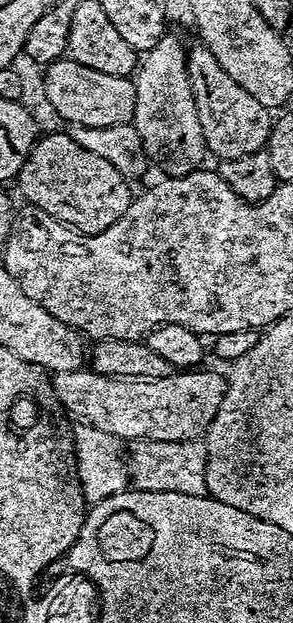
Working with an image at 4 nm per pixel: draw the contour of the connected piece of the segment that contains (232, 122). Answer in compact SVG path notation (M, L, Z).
M194 45L193 50L188 50L187 64L206 150L221 161L262 152L269 144L269 133L273 129L271 110L259 103L255 95L247 95L247 91L243 91L243 87L239 87L223 67L219 67L215 55L211 55L206 45Z

